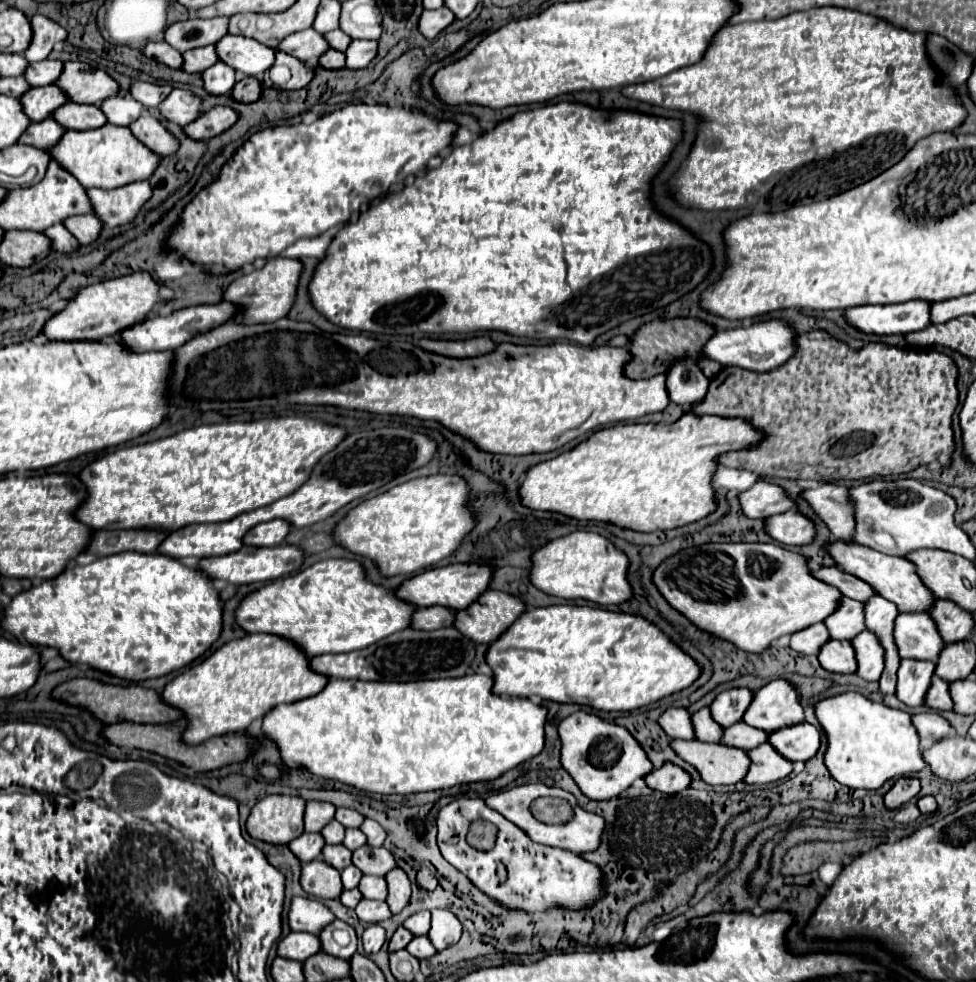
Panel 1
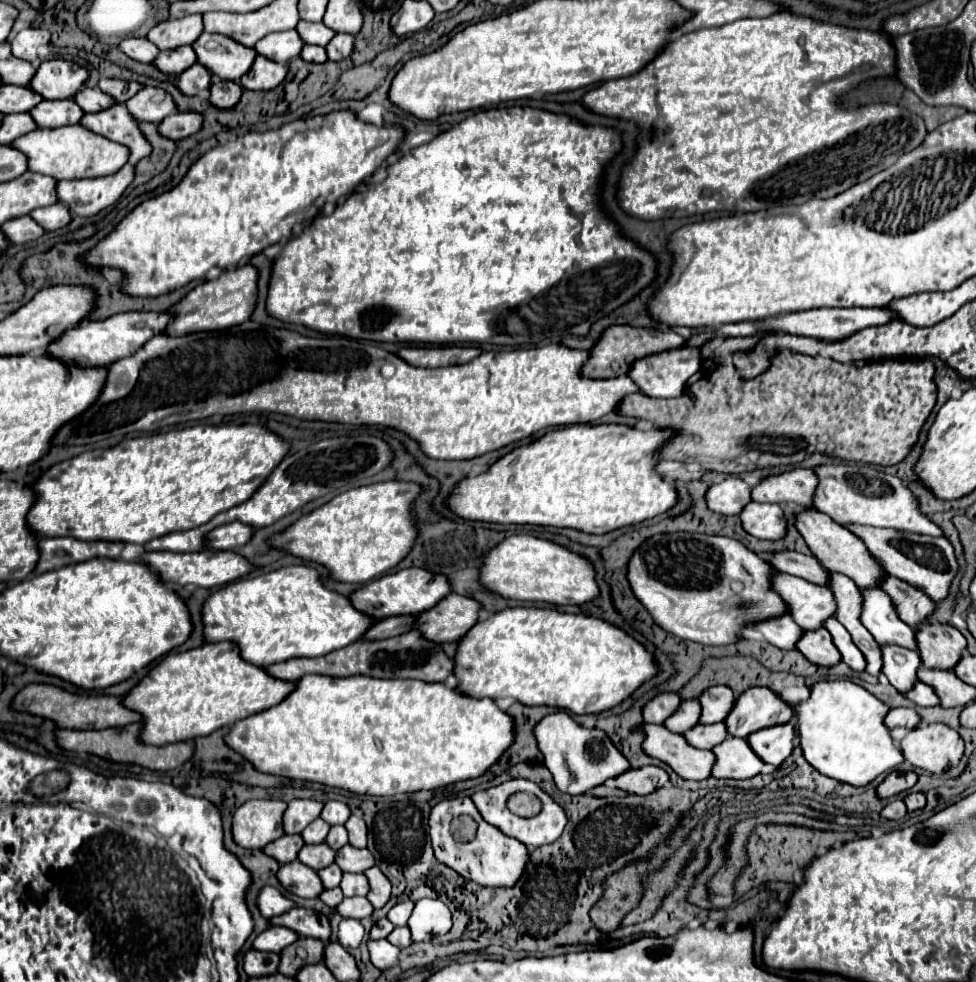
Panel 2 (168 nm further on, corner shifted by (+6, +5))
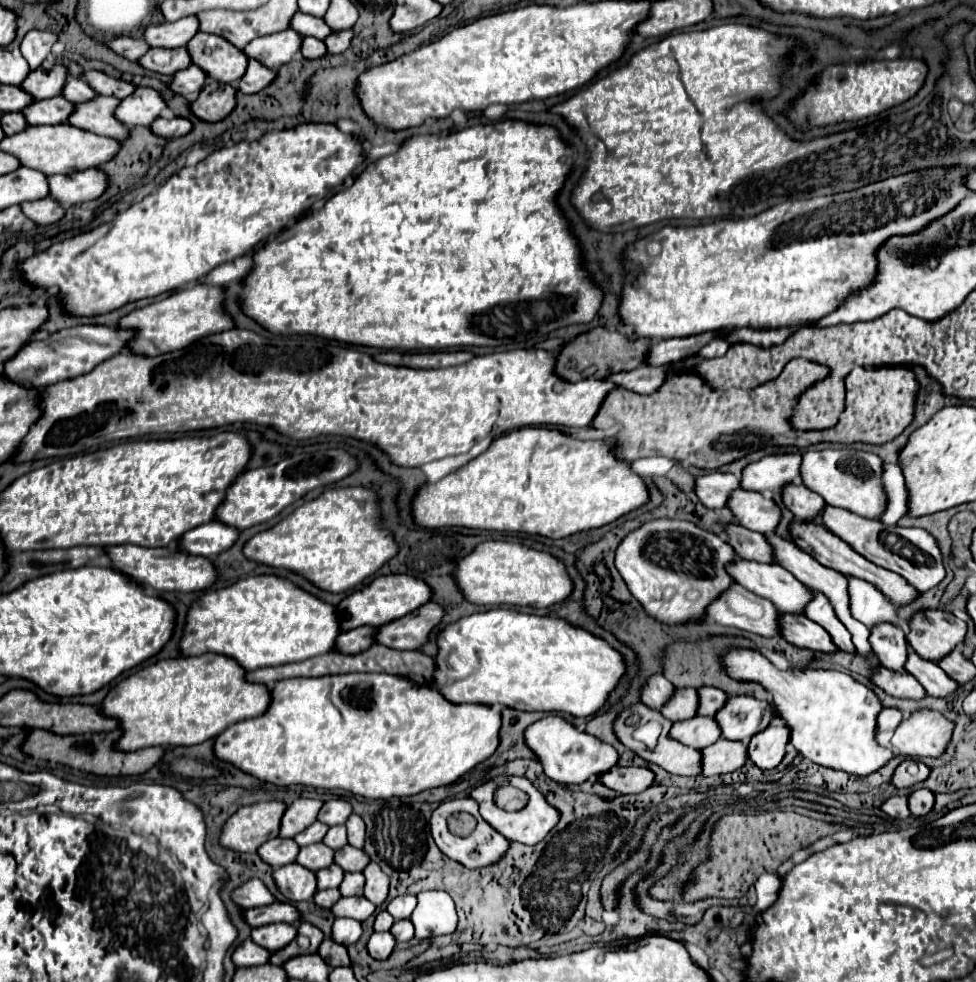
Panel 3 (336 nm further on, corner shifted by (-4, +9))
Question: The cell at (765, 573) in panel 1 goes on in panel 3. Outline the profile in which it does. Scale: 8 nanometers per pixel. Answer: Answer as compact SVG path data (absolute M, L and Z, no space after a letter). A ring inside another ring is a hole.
M655 519L621 541L615 567L647 615L663 625L685 625L689 621L703 621L707 603L713 603L735 583L727 575L727 565L733 559L739 559L735 549L715 533L699 529L691 521Z

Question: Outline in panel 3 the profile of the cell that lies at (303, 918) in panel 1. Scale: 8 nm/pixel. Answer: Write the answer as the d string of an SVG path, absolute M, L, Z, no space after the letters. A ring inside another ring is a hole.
M249 879L245 885L233 891L233 901L245 909L251 909L277 903L277 897L267 889L267 885L261 879Z

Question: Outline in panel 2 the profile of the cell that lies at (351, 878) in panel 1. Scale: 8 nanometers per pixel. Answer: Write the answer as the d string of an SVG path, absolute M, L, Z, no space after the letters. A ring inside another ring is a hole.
M333 863L333 865L325 867L325 869L319 869L317 875L319 875L319 879L321 879L321 883L323 883L325 889L333 889L333 887L337 887L341 883L343 871Z

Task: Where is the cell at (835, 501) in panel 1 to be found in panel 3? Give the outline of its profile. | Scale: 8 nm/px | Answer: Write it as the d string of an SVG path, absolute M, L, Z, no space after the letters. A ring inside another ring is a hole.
M769 455L757 463L743 469L741 487L747 491L783 491L791 483L801 483L799 479L801 455Z

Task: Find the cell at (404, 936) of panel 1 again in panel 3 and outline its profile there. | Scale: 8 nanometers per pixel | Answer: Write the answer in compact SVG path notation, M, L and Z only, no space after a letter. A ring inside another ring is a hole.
M379 911L377 919L375 919L375 931L389 931L393 923L395 923L395 919L387 911Z

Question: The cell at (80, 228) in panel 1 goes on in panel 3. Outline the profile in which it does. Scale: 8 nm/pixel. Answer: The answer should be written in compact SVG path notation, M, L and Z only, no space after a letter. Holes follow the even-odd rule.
M51 195L39 201L27 201L21 205L21 209L37 225L53 225L65 215L65 209L57 203L57 199L51 199Z

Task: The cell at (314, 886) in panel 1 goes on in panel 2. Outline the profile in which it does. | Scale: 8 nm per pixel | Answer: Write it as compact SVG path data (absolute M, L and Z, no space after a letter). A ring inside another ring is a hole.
M299 861L281 865L277 871L277 879L289 893L303 899L315 899L323 891L321 879L317 879L317 873Z

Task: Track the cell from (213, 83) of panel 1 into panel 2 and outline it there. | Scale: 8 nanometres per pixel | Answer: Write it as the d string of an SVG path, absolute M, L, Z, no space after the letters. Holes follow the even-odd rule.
M195 63L193 67L185 69L179 77L177 77L177 89L183 93L183 95L197 95L199 91L203 89L209 89L209 83L211 83L211 75L209 71L205 71L205 67L201 67L199 63Z

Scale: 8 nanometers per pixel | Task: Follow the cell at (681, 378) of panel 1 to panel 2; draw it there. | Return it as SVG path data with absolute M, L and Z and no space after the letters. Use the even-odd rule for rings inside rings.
M679 347L639 359L627 375L641 387L639 391L649 397L677 397L699 367L699 349Z

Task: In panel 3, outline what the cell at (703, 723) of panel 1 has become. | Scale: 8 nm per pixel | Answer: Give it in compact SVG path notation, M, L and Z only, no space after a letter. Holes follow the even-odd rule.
M687 687L687 689L677 689L671 701L661 709L661 713L675 723L675 721L685 721L695 717L697 709L699 709L699 695L695 689Z

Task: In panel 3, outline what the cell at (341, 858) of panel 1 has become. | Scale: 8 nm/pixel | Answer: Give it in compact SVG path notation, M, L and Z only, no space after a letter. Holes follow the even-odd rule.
M313 843L299 851L297 863L301 863L311 871L319 871L323 867L329 867L333 863L333 857L335 857L335 851L331 847L327 847L325 843Z

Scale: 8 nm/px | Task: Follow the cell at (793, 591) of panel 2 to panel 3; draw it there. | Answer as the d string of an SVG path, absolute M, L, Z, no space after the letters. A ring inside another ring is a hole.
M737 559L727 567L727 571L745 589L755 591L765 599L771 599L781 613L803 615L803 607L807 607L813 595L813 591L805 583L799 583L799 579L791 575L791 571L775 563L765 565Z

